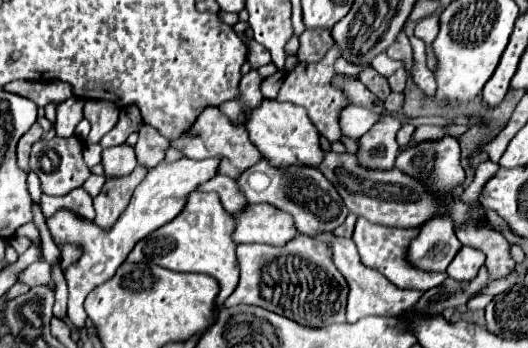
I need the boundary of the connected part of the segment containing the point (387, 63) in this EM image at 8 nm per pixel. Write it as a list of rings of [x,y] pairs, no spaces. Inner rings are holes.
[[[386,51],[377,55],[372,61],[371,66],[386,78],[390,77],[397,69],[404,68],[403,62],[389,60]]]

